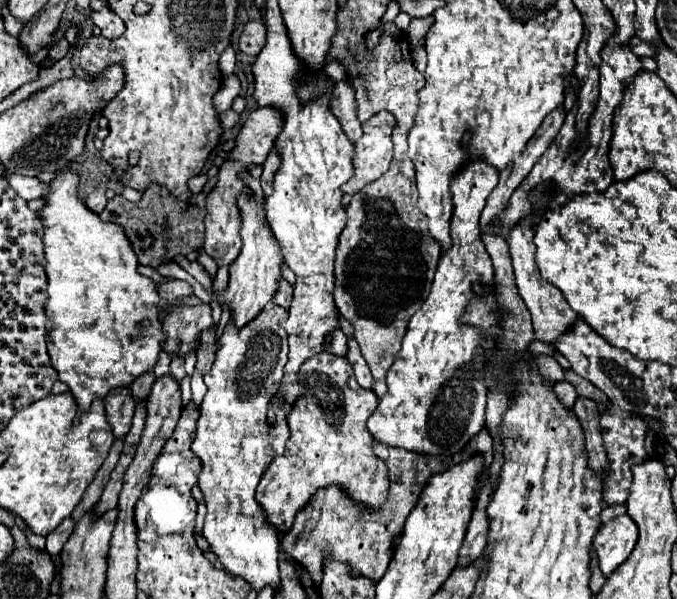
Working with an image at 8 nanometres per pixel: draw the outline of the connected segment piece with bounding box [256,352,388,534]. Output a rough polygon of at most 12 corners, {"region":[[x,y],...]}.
{"region":[[346,358],[306,360],[290,440],[256,488],[282,534],[320,488],[388,496]]}

